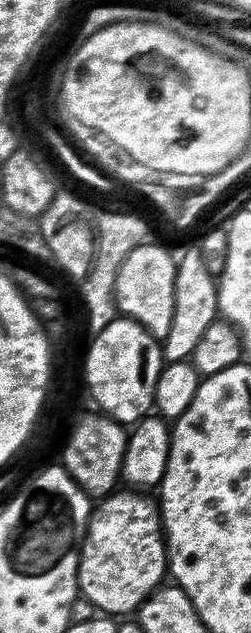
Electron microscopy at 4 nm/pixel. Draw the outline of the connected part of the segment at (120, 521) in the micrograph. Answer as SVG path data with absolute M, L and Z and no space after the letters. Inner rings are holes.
M128 491L132 493L118 493L115 492L113 495L107 496L105 500L101 502L102 505L99 507L98 510L95 511L94 514L90 517L90 526L86 529L86 538L81 538L80 541L80 548L78 549L78 580L76 582L76 589L79 594L82 593L84 596L87 597L88 600L91 601L92 604L98 608L98 611L101 611L103 614L106 615L115 615L114 613L126 613L122 615L130 615L137 610L138 606L142 604L142 602L152 593L155 589L159 588L163 584L162 576L165 578L168 573L168 566L166 563L166 558L164 556L164 534L160 528L160 517L159 514L156 512L155 506L154 509L152 506L149 505L148 502L145 501L142 497L137 497L137 492ZM120 537L124 537L126 539L126 559L118 559L118 561L114 561L112 557L114 557L114 553L120 553L122 549L124 549L124 545L120 545L122 541L120 541Z

